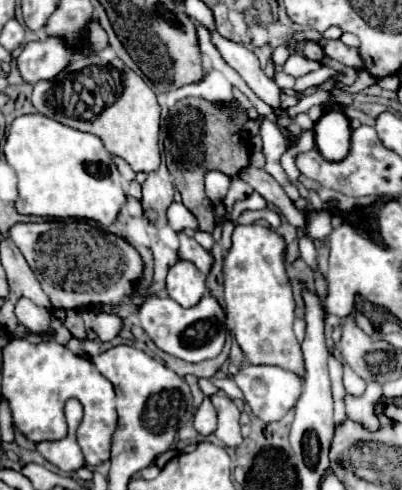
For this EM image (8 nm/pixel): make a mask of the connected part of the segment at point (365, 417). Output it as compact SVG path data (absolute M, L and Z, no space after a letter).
M371 382L361 396L345 394L345 408L349 420L361 424L369 432L377 432L381 428L381 422L375 414L375 404L379 398L381 398L381 386L375 382Z

